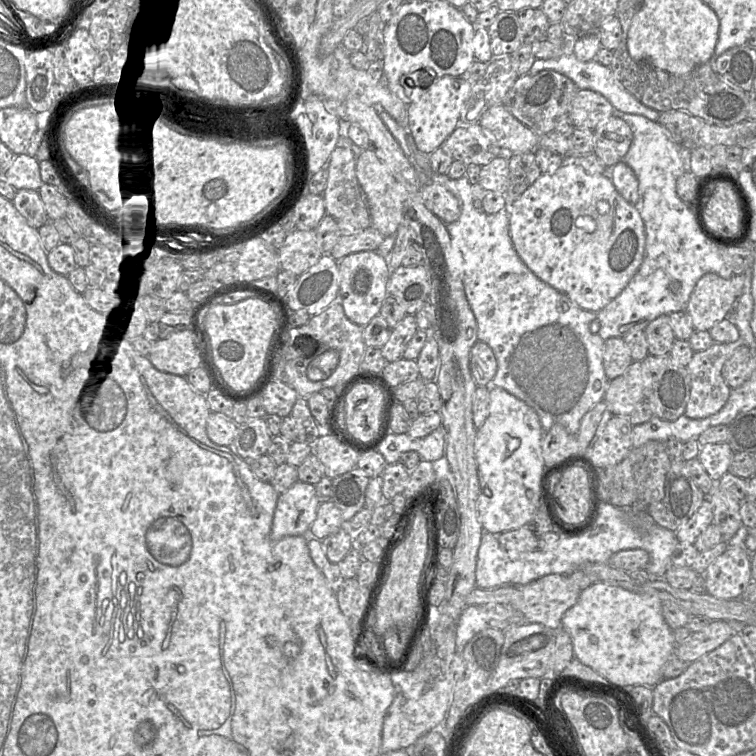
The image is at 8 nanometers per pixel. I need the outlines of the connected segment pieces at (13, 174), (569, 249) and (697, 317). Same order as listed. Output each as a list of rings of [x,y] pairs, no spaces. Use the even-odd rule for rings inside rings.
[[[27,154],[16,155],[10,167],[4,171],[4,175],[16,191],[20,189],[38,191],[42,184],[39,162]]]
[[[566,161],[553,173],[541,174],[521,196],[504,208],[509,214],[513,248],[523,264],[542,282],[587,311],[600,311],[630,283],[645,253],[646,234],[640,212],[615,189],[608,173],[591,175]]]
[[[715,273],[703,275],[695,285],[686,312],[693,326],[699,331],[708,331],[729,317],[744,286],[744,276],[733,275],[724,279]]]

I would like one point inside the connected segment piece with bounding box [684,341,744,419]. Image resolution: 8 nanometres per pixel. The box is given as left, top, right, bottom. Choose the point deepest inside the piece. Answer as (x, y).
(709, 392)

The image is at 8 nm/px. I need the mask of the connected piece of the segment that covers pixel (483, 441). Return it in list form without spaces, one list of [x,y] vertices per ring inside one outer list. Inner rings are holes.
[[[489,387],[489,395],[489,415],[474,443],[480,482],[477,509],[484,532],[500,534],[526,526],[540,506],[544,430],[535,411],[524,402],[497,387]]]

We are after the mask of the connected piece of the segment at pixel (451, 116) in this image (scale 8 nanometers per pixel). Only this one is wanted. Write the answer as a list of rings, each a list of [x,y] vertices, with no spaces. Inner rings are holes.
[[[443,76],[437,78],[419,100],[408,105],[408,134],[419,150],[431,154],[454,132],[460,124],[461,111],[471,93],[472,85],[464,77]]]

